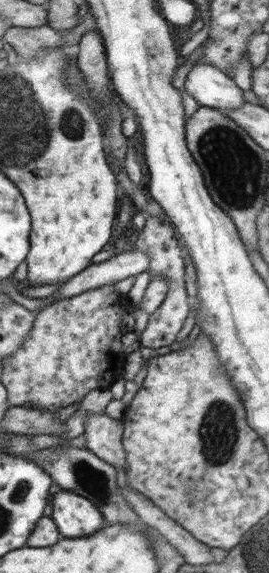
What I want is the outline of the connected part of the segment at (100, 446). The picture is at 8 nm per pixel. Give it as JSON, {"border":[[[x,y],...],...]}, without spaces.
{"border":[[[91,413],[85,421],[83,432],[86,437],[86,449],[114,468],[125,468],[127,471],[123,432],[121,419],[108,417],[106,413]]]}

